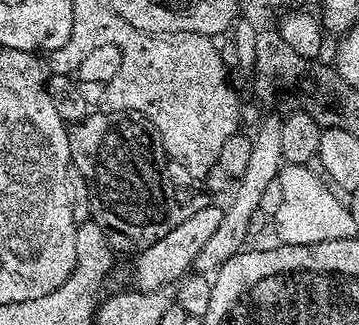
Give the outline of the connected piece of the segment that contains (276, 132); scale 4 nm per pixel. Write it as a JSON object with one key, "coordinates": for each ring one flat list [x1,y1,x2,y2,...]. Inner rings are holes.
{"coordinates":[[266,114,262,118,258,129,254,130,254,141,251,147,250,162,247,163,247,171,243,171,243,175,236,182,235,188,237,187,237,190,234,191,233,198,229,201,229,206,224,206,215,235,211,235,211,239,207,239,203,251,199,251,197,256,200,272,206,275,212,274,220,269,223,263,227,263,227,259,231,259,246,248,251,237,247,229,250,214,260,207,260,200,263,191,266,190,267,183,277,179,278,175,281,174,281,166,285,163,282,157,283,120,284,118,280,114]]}

